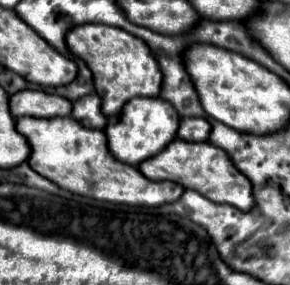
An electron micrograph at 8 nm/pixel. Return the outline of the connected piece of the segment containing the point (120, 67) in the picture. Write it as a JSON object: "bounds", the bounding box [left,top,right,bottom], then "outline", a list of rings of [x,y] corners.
{"bounds":[66,25,162,117],"outline":[[[78,25],[66,33],[66,45],[92,71],[94,91],[102,99],[102,113],[106,117],[118,113],[132,97],[158,95],[162,85],[162,73],[142,39],[110,25]]]}

